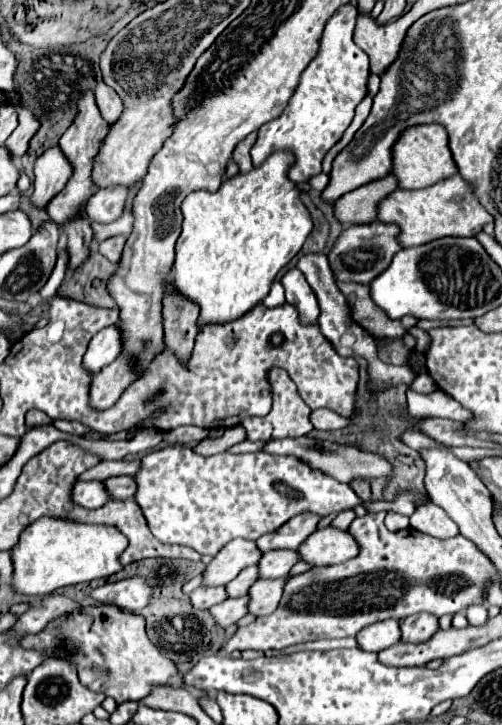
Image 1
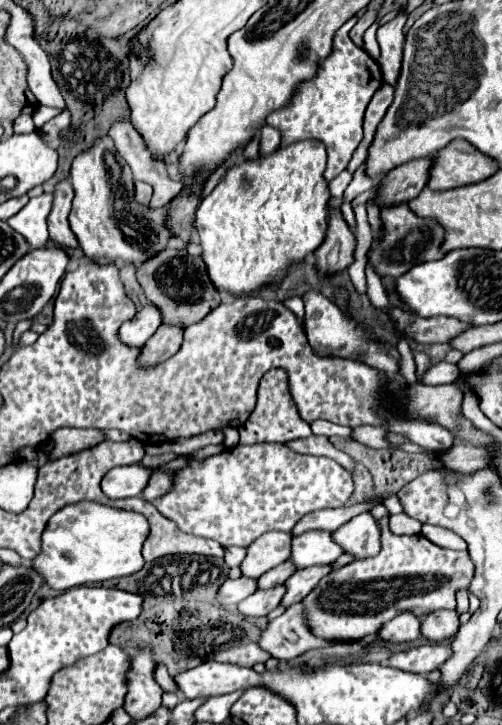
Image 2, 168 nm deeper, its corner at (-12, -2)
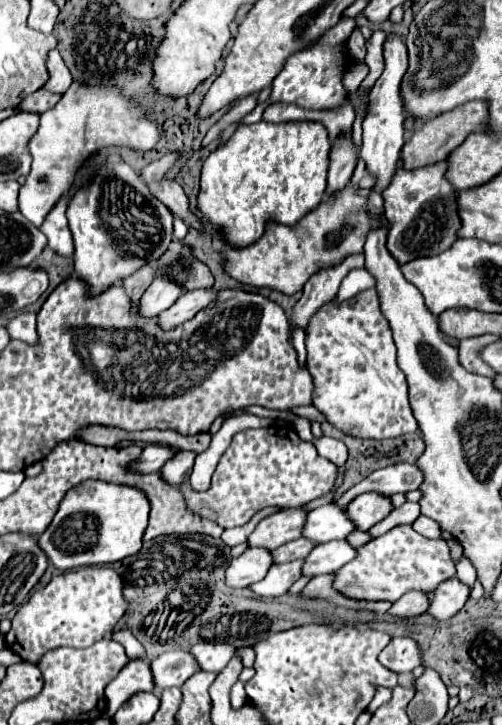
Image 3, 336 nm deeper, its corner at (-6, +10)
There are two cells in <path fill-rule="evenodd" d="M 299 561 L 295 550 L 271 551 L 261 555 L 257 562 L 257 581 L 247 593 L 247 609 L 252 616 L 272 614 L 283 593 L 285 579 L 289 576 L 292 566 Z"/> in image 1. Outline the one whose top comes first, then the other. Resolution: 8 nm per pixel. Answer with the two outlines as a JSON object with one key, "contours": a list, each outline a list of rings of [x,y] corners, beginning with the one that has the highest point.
{"contours":[[[[295,550],[271,551],[261,555],[257,562],[257,580],[285,578],[298,561],[299,554]]],[[[285,576],[285,578],[278,578],[275,580],[257,580],[252,583],[252,587],[248,589],[247,593],[247,609],[248,613],[252,614],[252,616],[266,616],[267,614],[272,614],[278,603],[280,602],[281,595],[283,593],[283,587],[285,584],[285,579],[289,576]]]]}

